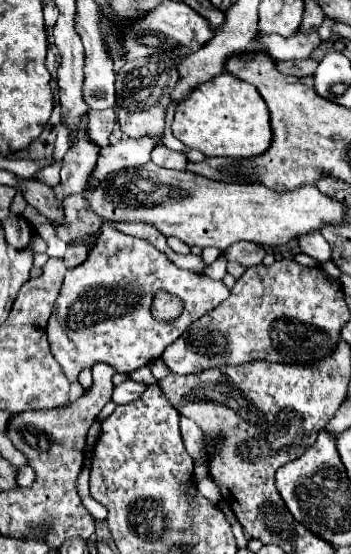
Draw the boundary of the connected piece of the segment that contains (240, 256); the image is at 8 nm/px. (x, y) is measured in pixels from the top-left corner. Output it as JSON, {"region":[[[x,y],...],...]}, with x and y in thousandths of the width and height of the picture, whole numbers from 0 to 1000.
{"region":[[[681,435],[664,439],[652,449],[635,453],[647,460],[652,471],[675,471],[692,482],[715,482],[726,475],[744,475],[755,464],[755,449],[732,439],[709,439],[709,435]]]}

